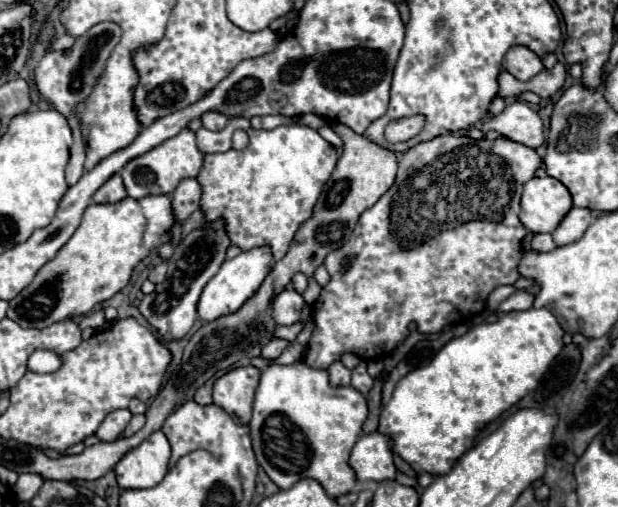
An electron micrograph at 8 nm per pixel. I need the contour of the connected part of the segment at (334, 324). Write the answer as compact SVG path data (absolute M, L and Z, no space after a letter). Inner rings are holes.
M441 135L411 147L399 161L395 183L385 191L385 195L373 207L363 211L351 239L339 251L333 251L325 257L325 267L331 275L331 281L323 287L317 303L313 305L315 331L309 341L305 363L313 369L327 369L333 361L339 361L345 351L351 351L363 359L381 359L381 357L387 357L401 341L405 341L405 337L411 331L411 325L417 325L419 333L439 333L449 323L471 321L473 317L477 317L485 309L487 297L495 287L513 285L519 279L517 265L519 265L519 259L523 257L523 239L527 235L527 229L519 221L519 199L521 199L523 183L527 183L535 175L541 163L543 161L535 153L535 149L523 147L521 143L515 143L507 137L499 137L495 141L489 141L489 139L475 141L475 139L467 139L467 135ZM345 259L349 259L351 263L343 265Z

